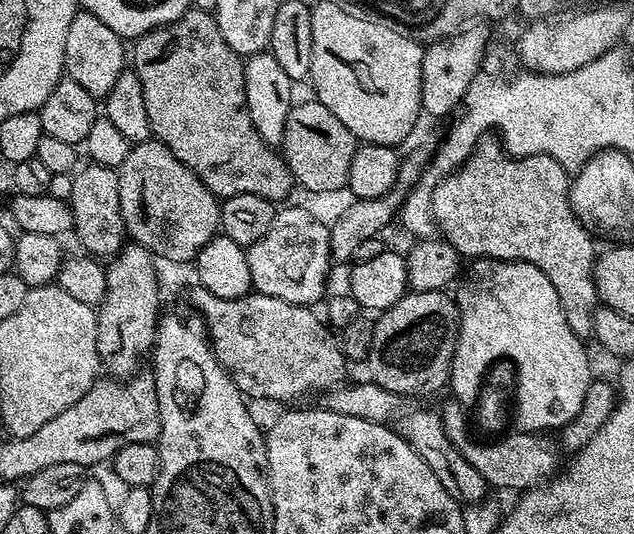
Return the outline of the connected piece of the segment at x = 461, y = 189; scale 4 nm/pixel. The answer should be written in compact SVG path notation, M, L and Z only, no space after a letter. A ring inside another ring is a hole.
M485 133L464 163L440 180L433 189L431 218L438 234L468 260L504 259L514 263L531 263L541 269L541 273L553 281L553 289L557 289L557 297L561 301L569 329L573 329L573 333L580 337L591 335L597 306L591 269L595 264L597 247L591 244L592 232L579 222L571 208L569 173L557 161L553 161L553 157L512 157L494 134Z

